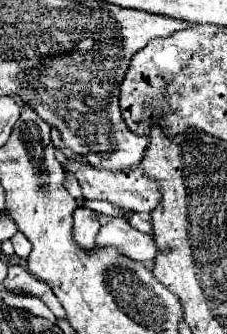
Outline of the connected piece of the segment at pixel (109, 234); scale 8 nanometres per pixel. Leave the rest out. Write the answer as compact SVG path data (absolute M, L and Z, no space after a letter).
M113 218L109 224L101 226L97 234L97 246L115 246L121 254L139 260L139 262L153 262L159 246L155 246L153 232L145 234L129 226L125 218Z

